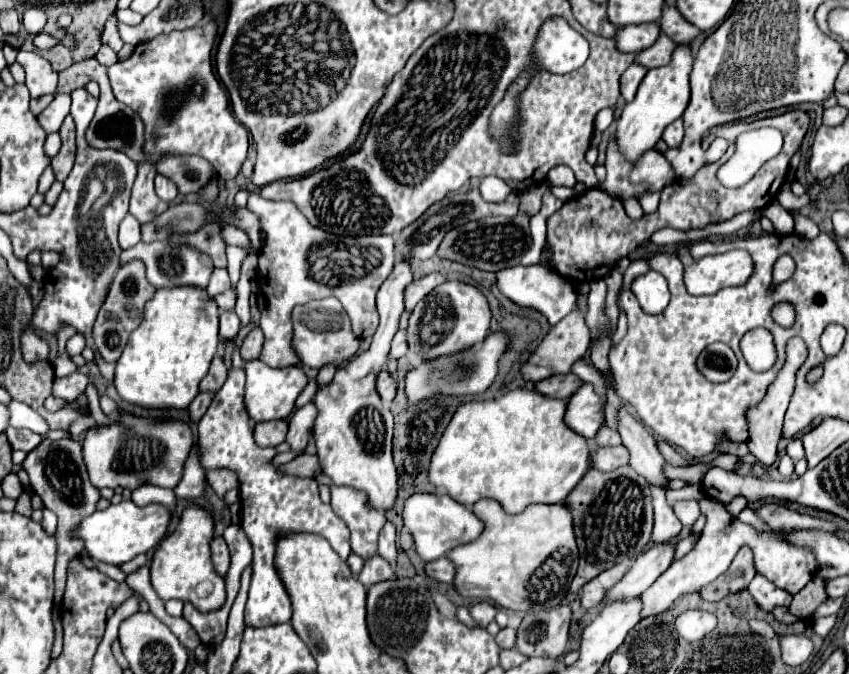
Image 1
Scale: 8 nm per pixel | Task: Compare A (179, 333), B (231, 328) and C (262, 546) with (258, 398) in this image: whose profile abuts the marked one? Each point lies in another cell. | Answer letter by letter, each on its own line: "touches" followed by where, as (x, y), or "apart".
A: apart
B: apart
C: touches (244, 398)

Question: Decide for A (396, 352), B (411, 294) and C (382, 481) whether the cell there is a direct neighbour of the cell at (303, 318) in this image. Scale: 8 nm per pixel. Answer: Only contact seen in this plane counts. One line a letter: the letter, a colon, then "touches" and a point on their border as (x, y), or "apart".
A: apart
B: apart
C: touches (349, 360)

